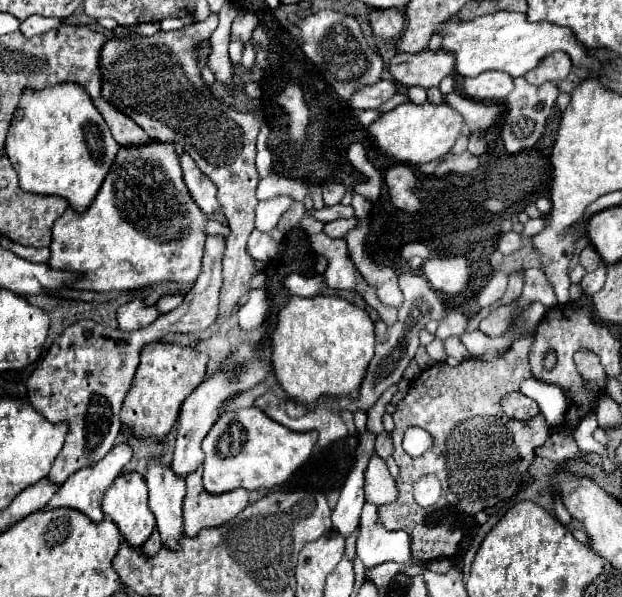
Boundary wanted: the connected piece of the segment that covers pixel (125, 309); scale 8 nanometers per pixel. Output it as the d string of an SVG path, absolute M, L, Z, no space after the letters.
M133 300L123 304L117 310L117 322L119 322L119 330L123 332L133 332L139 328L149 326L155 318L159 316L159 312L153 306L145 306L143 300Z

